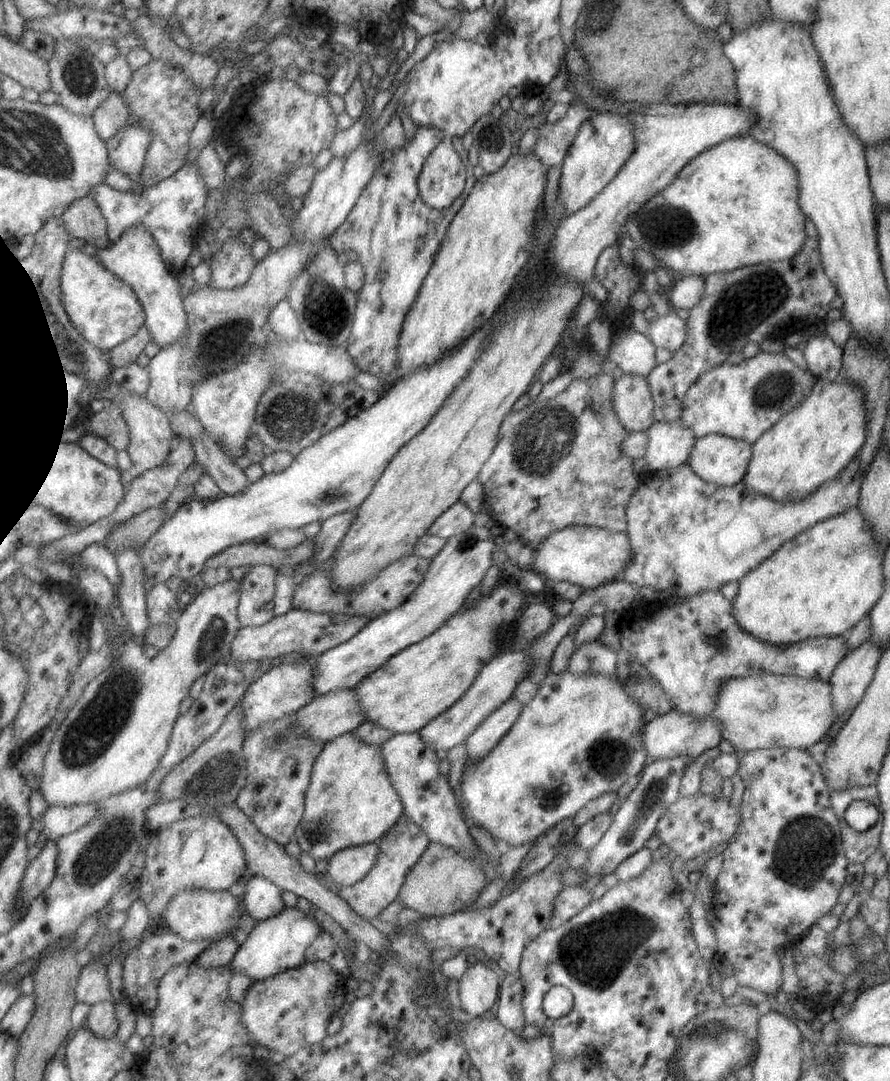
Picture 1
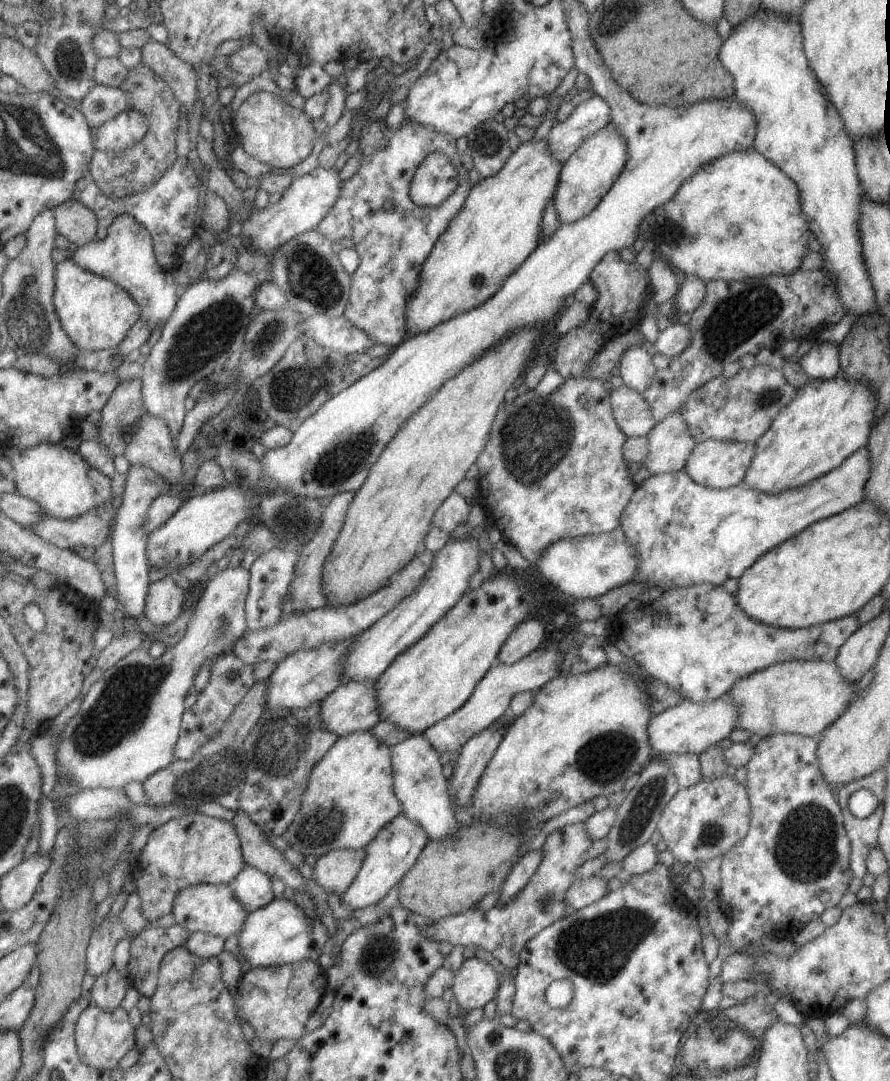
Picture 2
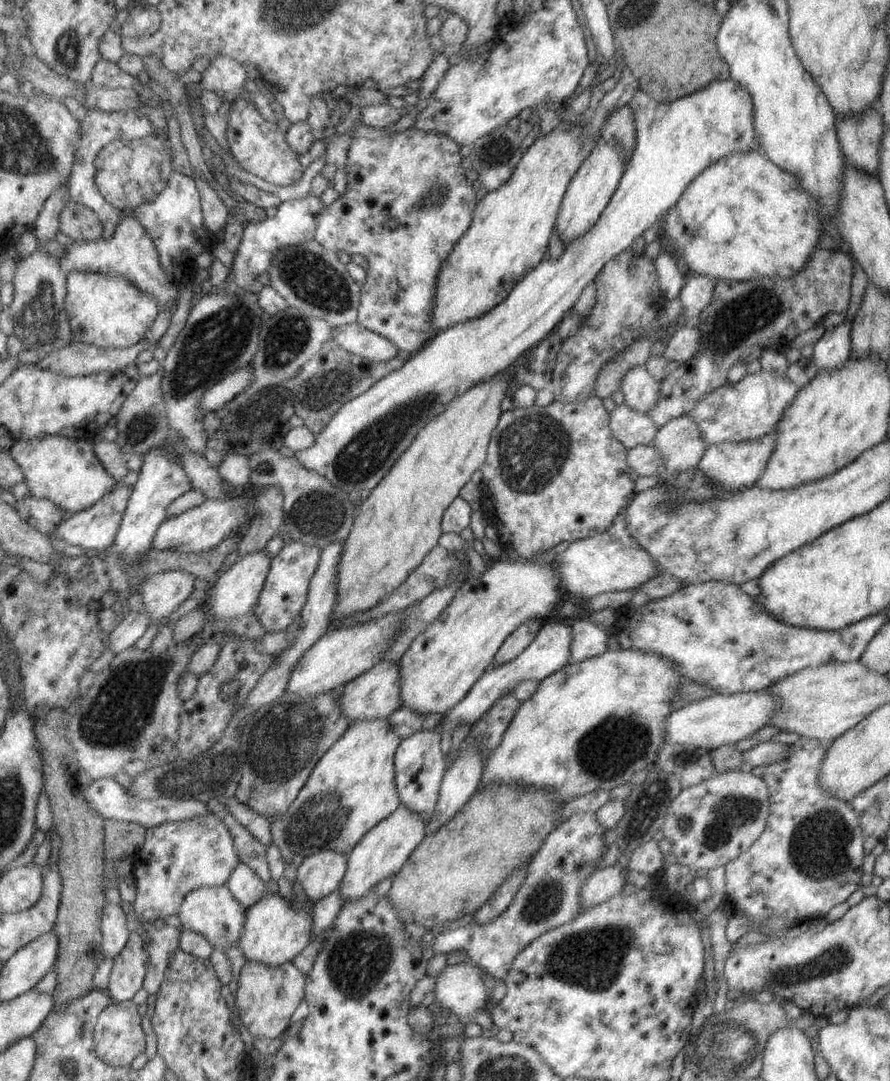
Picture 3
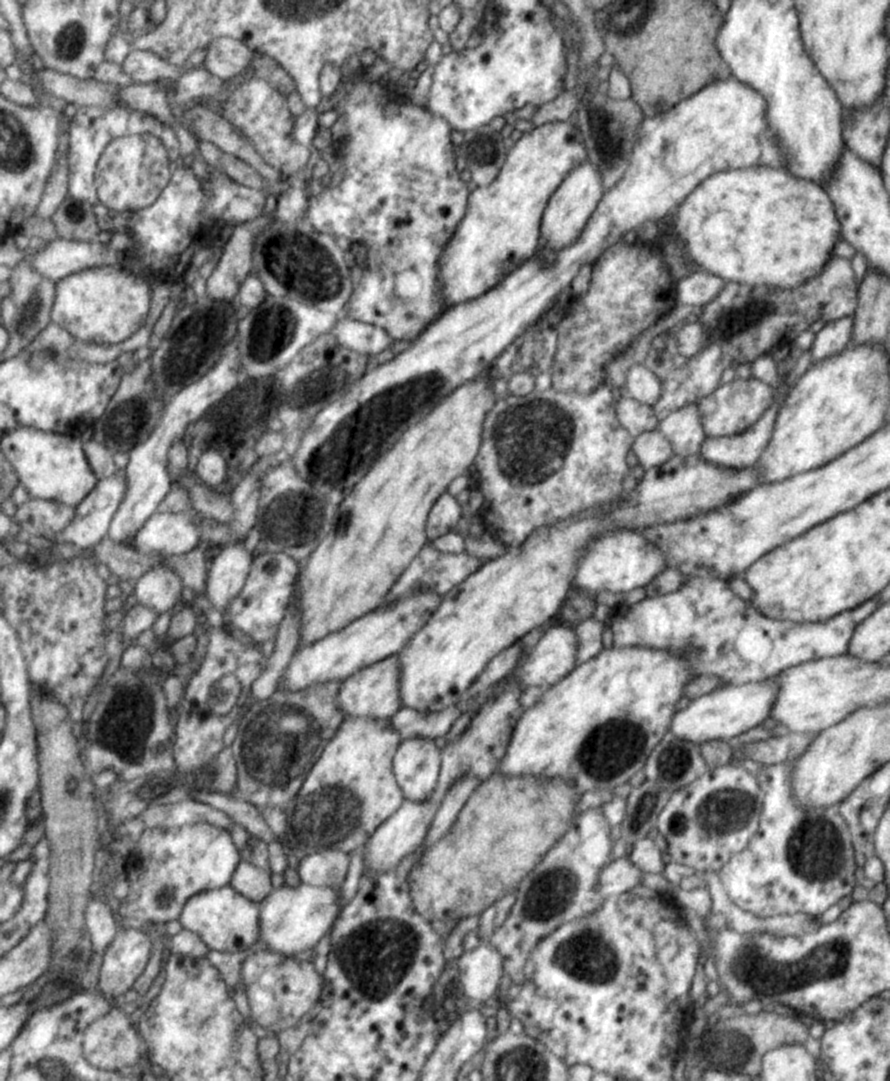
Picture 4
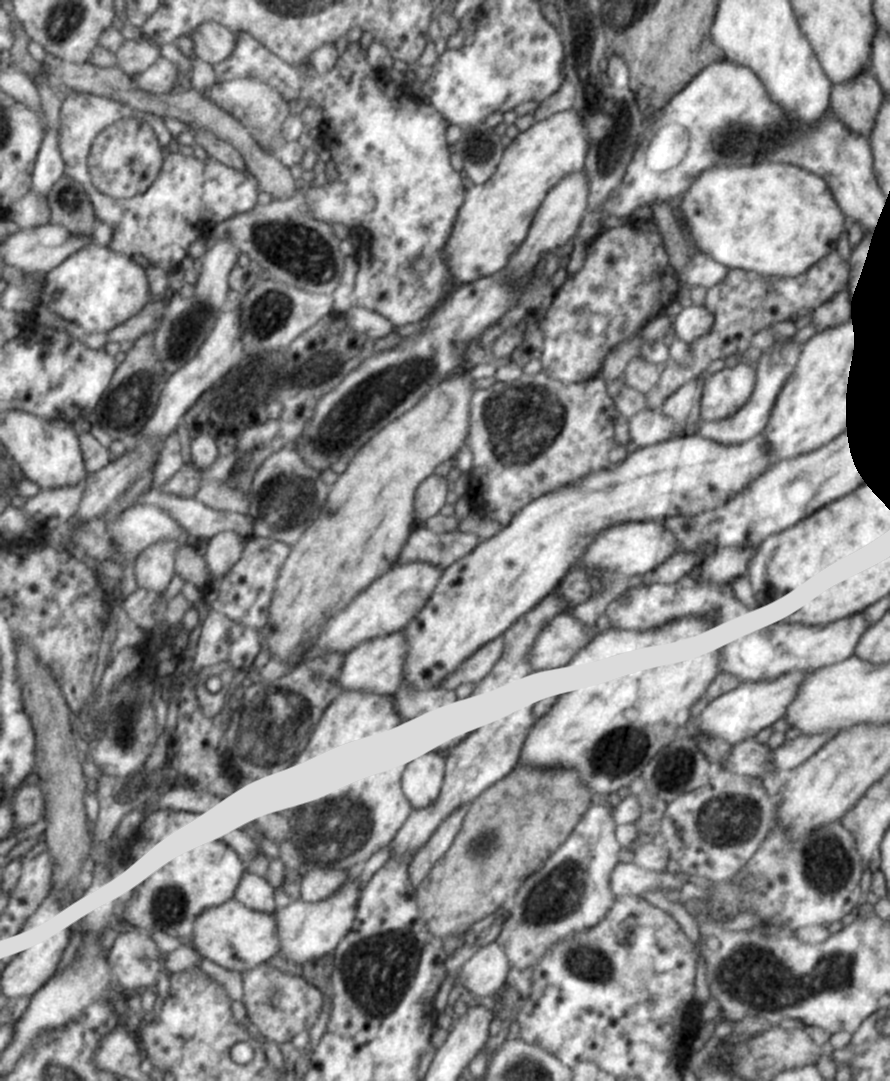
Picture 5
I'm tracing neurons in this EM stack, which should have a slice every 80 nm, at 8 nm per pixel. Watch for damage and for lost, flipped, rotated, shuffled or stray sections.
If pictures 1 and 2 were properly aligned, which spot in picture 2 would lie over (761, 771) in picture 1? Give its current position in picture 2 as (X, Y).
(763, 760)

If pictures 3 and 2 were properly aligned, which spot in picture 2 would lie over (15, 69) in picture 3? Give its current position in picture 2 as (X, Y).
(16, 71)

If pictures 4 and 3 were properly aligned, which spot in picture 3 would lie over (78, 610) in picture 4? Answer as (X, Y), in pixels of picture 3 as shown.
(77, 606)

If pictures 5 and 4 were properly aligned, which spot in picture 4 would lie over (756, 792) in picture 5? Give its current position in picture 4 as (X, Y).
(753, 784)

